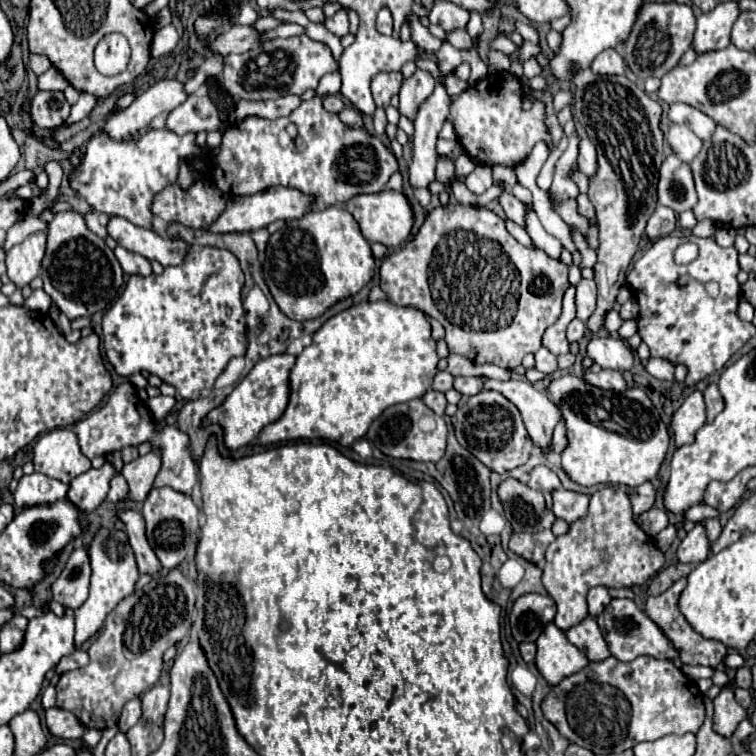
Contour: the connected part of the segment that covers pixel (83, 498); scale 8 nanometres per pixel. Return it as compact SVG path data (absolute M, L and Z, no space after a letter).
M109 461L99 469L89 469L87 473L71 481L71 491L67 493L67 499L75 503L81 511L91 513L105 501L109 493L109 483L115 475L117 471Z

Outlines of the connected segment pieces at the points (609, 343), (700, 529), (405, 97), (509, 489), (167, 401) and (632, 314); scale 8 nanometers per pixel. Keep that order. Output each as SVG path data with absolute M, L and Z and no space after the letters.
M619 337L591 339L591 343L587 345L587 355L603 369L615 369L615 371L633 369L633 353Z
M695 523L695 527L687 533L677 549L677 557L681 563L699 563L709 555L709 541L703 523Z
M417 69L415 75L411 79L407 79L407 81L403 81L403 85L401 85L401 91L399 91L399 99L401 99L399 113L405 115L407 119L415 121L419 107L431 95L433 87L435 87L433 77L429 73L425 73L425 71Z
M505 479L499 485L499 497L505 507L505 517L513 525L513 531L543 531L551 529L557 517L547 509L543 493L523 485L517 479Z
M159 395L159 397L149 399L149 401L147 401L147 407L149 407L149 411L151 411L151 415L153 415L153 417L163 419L163 417L165 417L173 407L175 407L175 403L177 403L177 399L175 399L175 397Z
M629 299L627 303L623 303L623 305L619 307L619 315L621 315L623 321L627 321L627 319L635 319L637 313L639 313L639 305L637 305L633 299Z

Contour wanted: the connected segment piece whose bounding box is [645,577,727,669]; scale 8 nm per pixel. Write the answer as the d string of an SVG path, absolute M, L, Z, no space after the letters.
M687 577L675 581L665 593L661 593L661 595L657 595L657 597L649 597L647 603L645 603L645 613L663 629L663 633L669 637L669 641L673 643L673 647L679 651L683 663L687 663L687 665L705 665L705 667L713 667L713 669L715 669L719 663L725 661L725 657L727 657L727 647L725 647L723 643L719 643L719 641L701 637L701 635L687 623L687 619L681 615L677 601L679 601L679 595L681 595L681 591L685 589L685 585L687 585Z

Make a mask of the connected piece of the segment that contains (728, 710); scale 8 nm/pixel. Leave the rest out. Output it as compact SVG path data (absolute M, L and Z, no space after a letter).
M723 689L717 697L715 697L715 715L713 715L713 729L715 733L719 733L721 737L731 739L731 735L735 733L737 725L747 719L747 709L741 707L731 689Z

